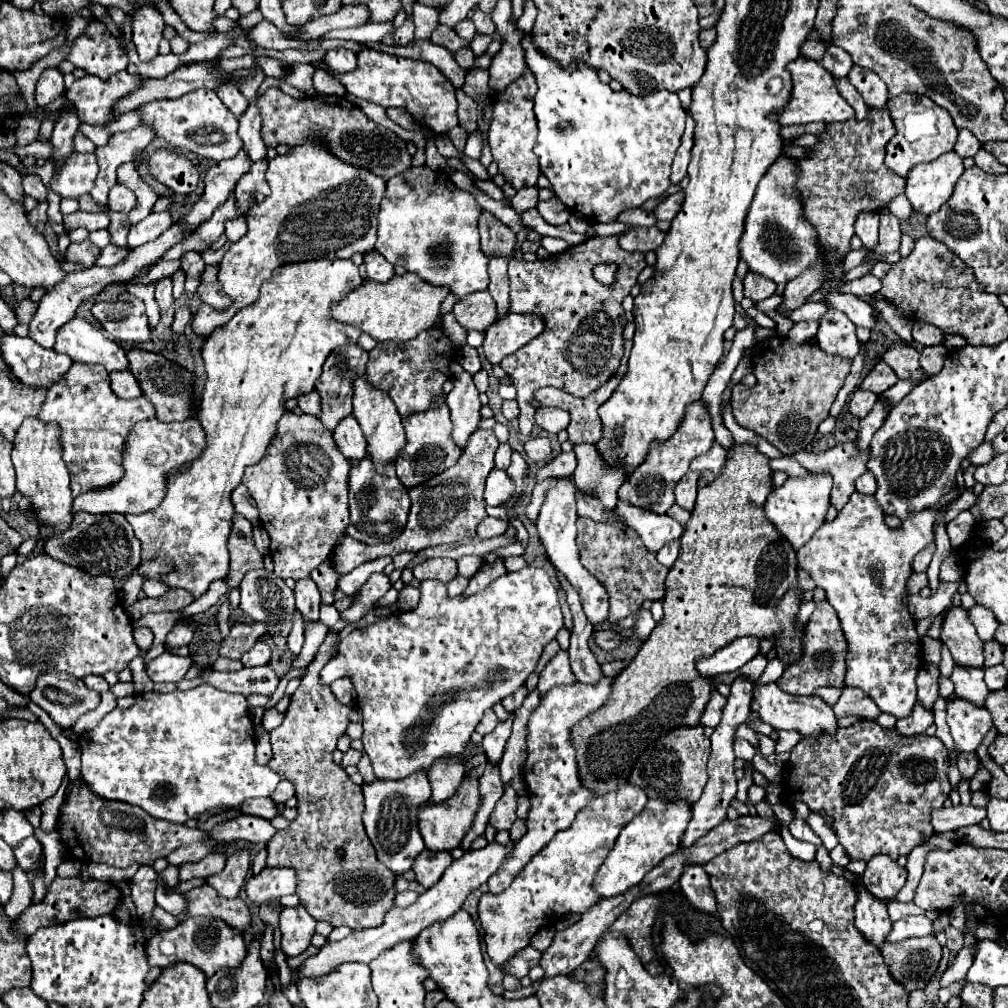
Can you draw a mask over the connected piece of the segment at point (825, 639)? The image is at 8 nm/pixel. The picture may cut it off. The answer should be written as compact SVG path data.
M828 601L816 603L816 611L810 615L806 625L806 639L804 639L804 659L802 665L794 663L786 667L784 675L776 681L782 691L792 695L812 695L818 687L844 687L844 671L846 671L846 639L840 629L840 621L836 611Z

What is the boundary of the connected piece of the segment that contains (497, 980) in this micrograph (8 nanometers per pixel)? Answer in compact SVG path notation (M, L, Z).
M481 935L480 938L481 938L481 949L482 949L482 954L484 957L484 962L489 972L488 986L491 989L491 991L494 991L493 993L495 995L502 995L505 991L502 985L504 974L499 969L499 967L496 966L488 957L488 954L486 953L486 944L482 940L483 936Z

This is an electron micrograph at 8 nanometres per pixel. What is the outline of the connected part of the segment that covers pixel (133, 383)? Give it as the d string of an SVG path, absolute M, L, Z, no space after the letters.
M112 371L110 381L112 381L112 391L120 395L120 399L136 399L142 395L140 385L130 371Z

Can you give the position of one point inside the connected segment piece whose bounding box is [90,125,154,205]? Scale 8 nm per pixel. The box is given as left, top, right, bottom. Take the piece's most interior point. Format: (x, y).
(120, 149)

